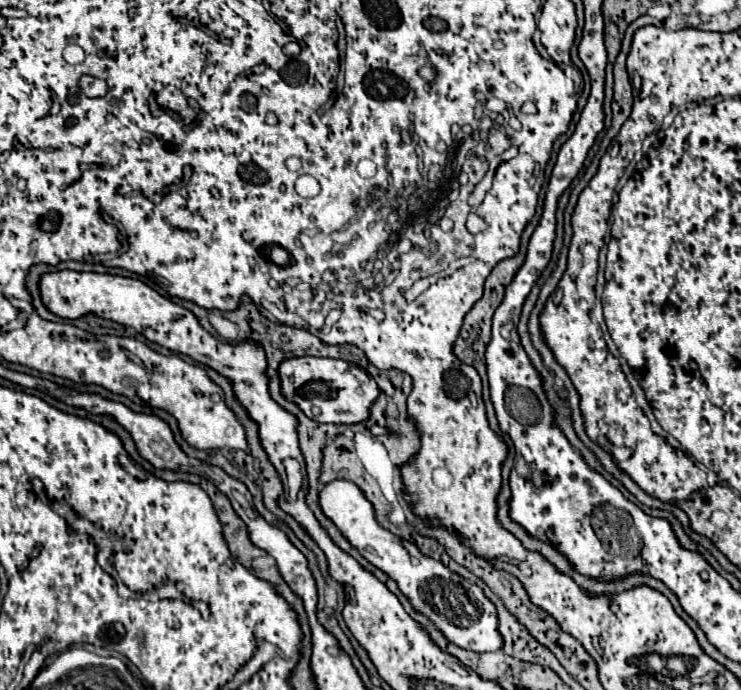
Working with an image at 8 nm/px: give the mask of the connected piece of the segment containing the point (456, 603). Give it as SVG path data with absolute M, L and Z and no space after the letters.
M335 480L321 490L321 508L331 518L343 536L377 568L393 578L401 592L411 600L413 608L431 618L439 630L457 646L473 652L495 652L503 648L503 636L499 632L499 616L495 604L483 594L483 590L449 570L443 562L425 556L413 542L407 542L393 532L385 530L377 518L373 504L365 498L363 490L347 480Z

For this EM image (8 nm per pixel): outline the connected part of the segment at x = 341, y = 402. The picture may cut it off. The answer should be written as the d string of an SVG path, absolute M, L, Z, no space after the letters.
M303 356L297 360L285 360L285 364L279 366L281 390L285 398L295 402L311 420L323 424L359 424L369 420L371 406L379 396L379 386L367 372L365 380L361 380L355 370L361 368L333 358Z

